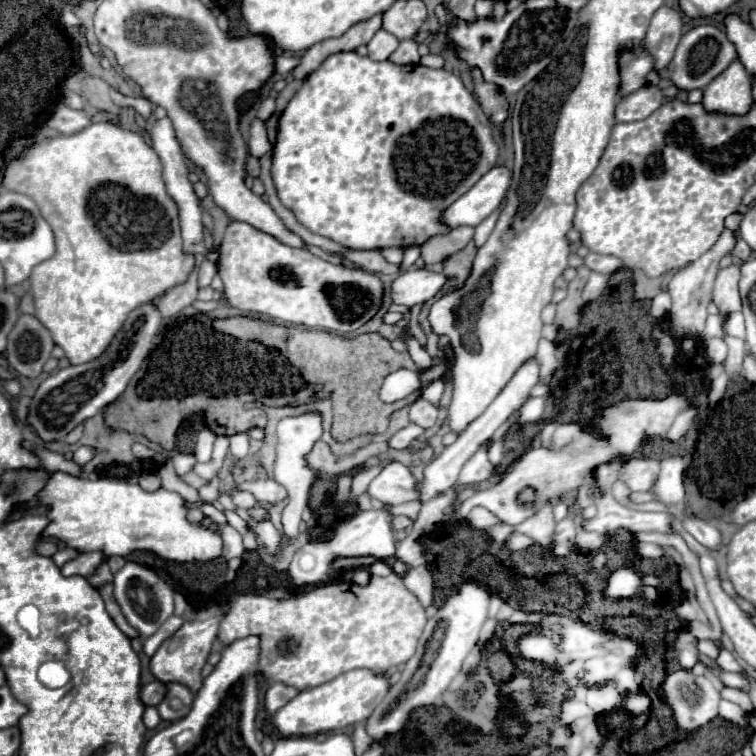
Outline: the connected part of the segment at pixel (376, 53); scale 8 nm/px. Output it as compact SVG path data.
M379 29L373 39L367 43L367 49L369 49L369 57L373 61L385 61L395 49L397 49L399 41L395 35L387 33L385 29Z

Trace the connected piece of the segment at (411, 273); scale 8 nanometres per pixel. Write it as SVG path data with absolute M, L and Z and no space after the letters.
M409 269L391 283L391 301L405 307L421 305L427 299L435 297L445 281L447 277L441 273L427 269Z

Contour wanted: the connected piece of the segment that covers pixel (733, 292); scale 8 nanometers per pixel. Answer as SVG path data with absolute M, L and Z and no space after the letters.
M737 263L717 273L717 281L713 287L713 301L719 307L719 311L741 311L739 265Z

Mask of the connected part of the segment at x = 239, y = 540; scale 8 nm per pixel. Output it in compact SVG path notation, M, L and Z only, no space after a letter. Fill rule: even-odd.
M215 525L223 533L223 557L225 559L235 559L243 557L245 547L243 547L243 537L239 531L235 531L231 525Z

